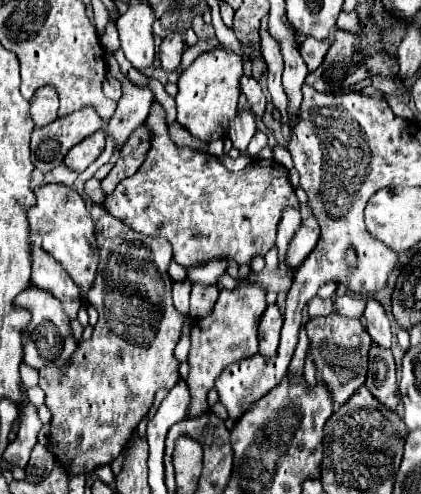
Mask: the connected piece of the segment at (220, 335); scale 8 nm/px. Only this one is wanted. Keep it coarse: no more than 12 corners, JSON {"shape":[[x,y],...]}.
{"shape":[[266,285],[222,289],[190,329],[186,419],[230,365],[258,353]]}

